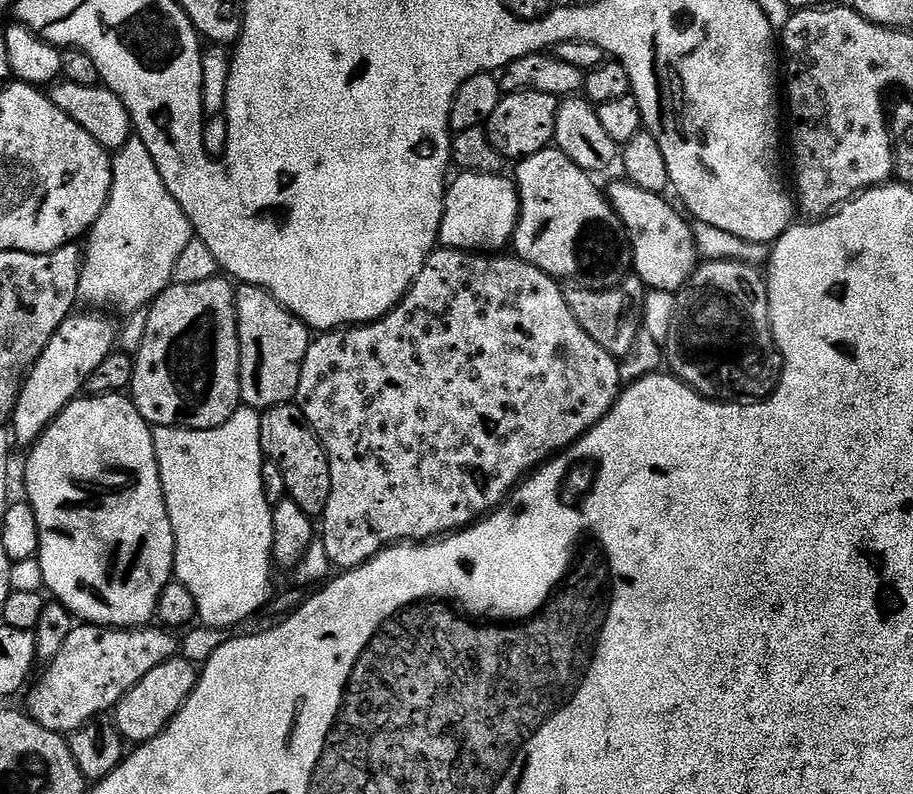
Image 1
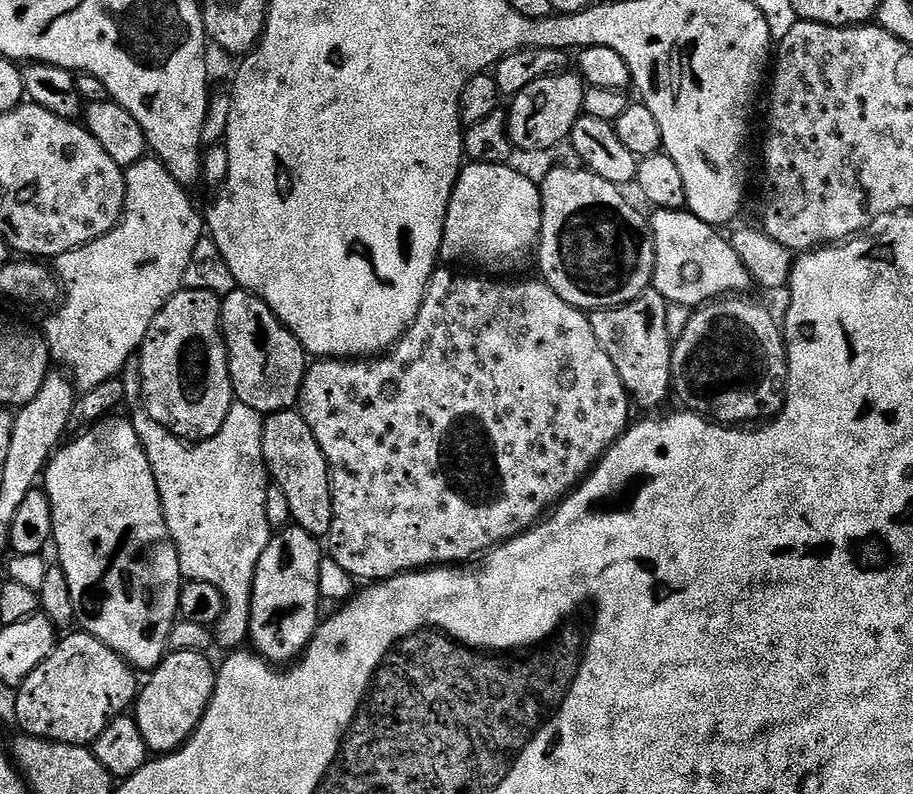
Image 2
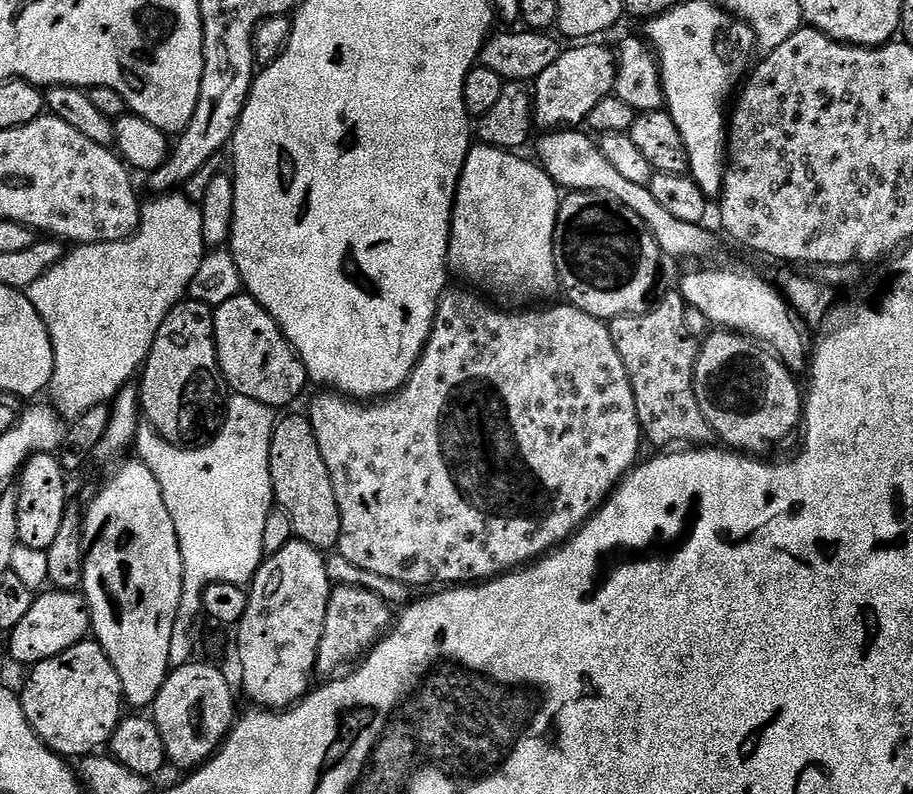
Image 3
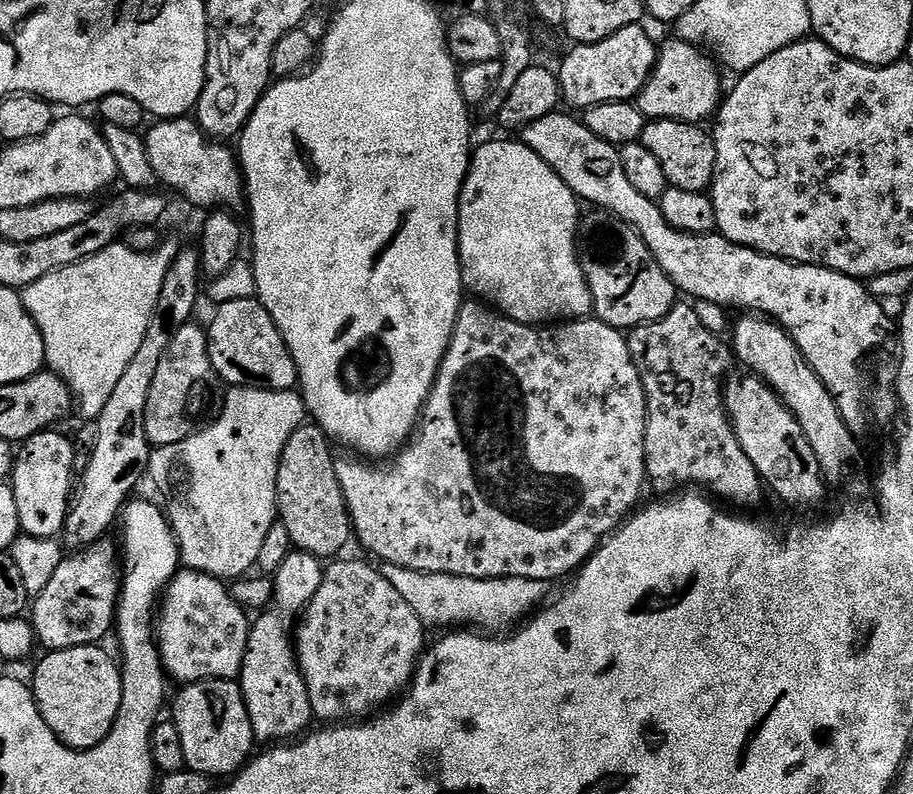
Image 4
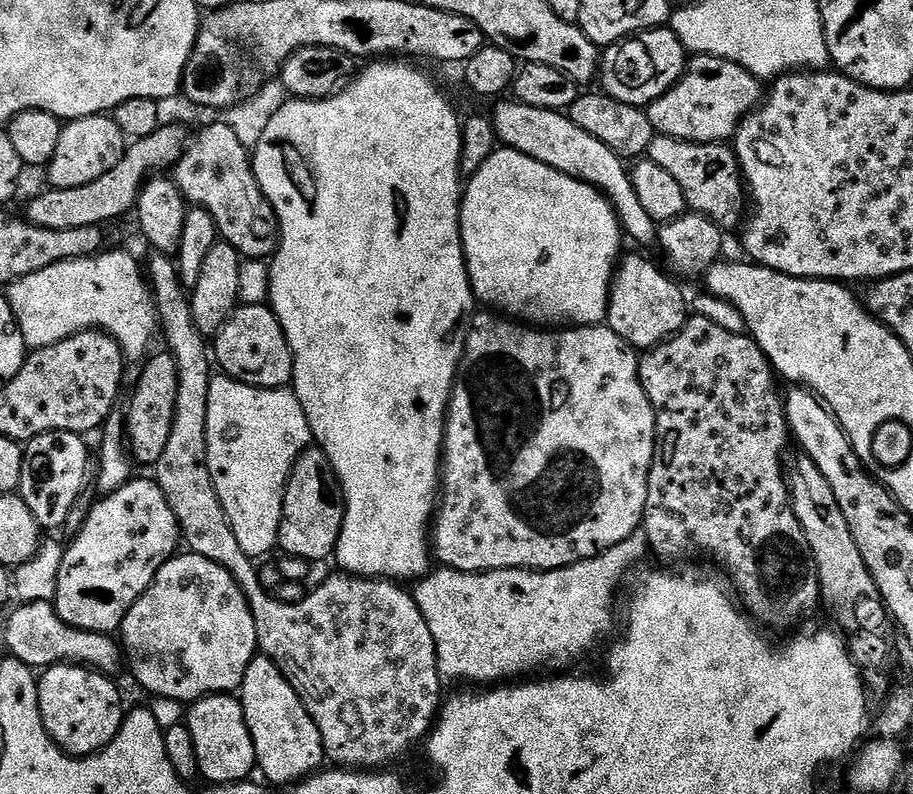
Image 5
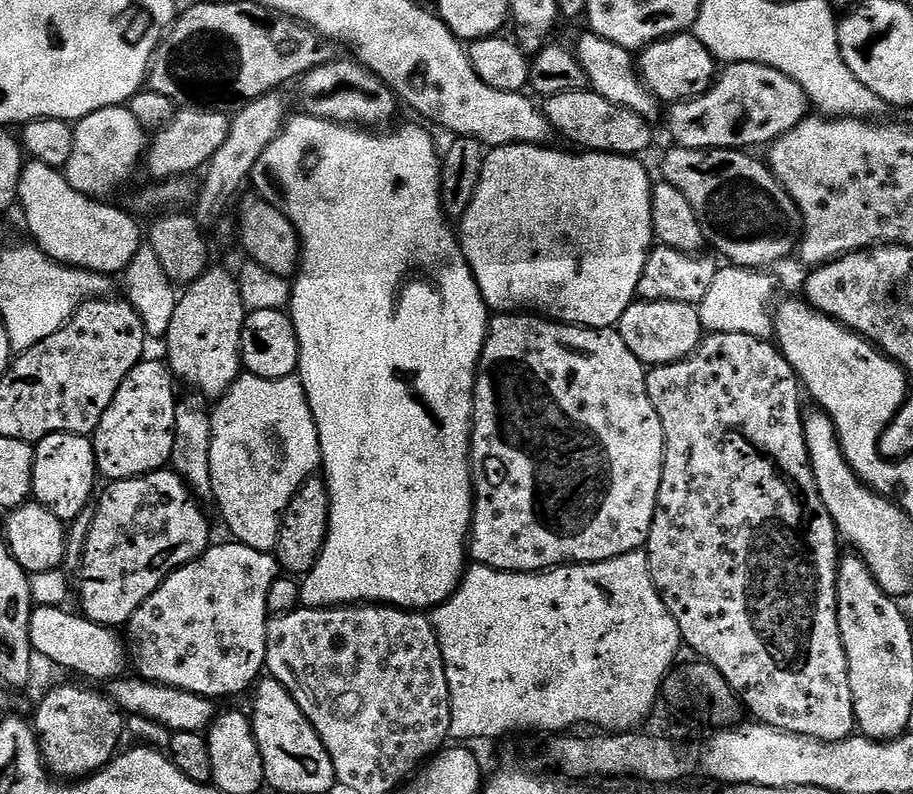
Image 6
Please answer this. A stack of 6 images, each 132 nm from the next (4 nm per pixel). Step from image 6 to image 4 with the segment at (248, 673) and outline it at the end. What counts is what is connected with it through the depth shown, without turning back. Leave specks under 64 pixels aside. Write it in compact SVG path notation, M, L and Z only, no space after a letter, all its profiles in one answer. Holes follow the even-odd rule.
M181 569L165 588L156 620L155 637L157 649L165 673L175 676L180 684L196 683L200 680L237 679L244 661L250 620L247 611L231 596L223 581L204 572Z

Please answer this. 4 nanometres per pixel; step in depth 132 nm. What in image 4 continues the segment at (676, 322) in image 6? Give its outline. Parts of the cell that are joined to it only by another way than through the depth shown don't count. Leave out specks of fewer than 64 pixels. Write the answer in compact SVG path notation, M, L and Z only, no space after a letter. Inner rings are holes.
M592 210L583 217L578 229L578 259L582 274L588 283L592 295L592 310L595 319L611 328L631 330L643 324L653 324L670 314L672 307L678 303L678 289L672 279L658 266L654 254L646 246L644 239L632 229L632 225L623 224L614 214L603 210Z

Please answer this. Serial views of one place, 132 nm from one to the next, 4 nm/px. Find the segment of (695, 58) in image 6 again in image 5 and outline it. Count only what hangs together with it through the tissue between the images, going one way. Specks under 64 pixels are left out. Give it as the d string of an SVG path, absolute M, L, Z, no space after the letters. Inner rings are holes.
M671 27L648 28L645 32L627 37L621 44L609 44L603 49L598 84L605 96L635 108L647 109L648 105L662 98L662 94L669 92L684 77L689 59L689 53L685 52Z

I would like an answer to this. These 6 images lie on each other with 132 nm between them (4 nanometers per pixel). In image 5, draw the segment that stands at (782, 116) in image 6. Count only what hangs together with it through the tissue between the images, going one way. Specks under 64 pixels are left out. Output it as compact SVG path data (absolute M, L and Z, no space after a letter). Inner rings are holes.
M693 55L684 69L684 77L669 92L662 94L646 111L657 134L689 140L695 144L728 142L736 129L762 100L762 81L750 70L717 56Z

